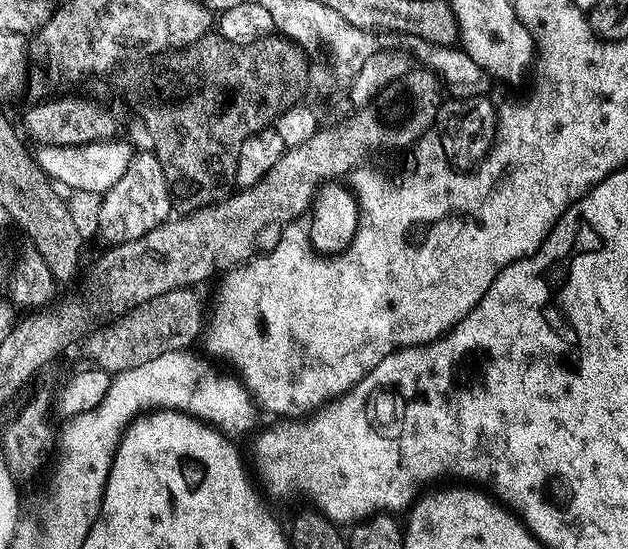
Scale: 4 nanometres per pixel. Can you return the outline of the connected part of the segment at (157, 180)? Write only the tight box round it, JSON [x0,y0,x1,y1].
[96,151,174,246]

